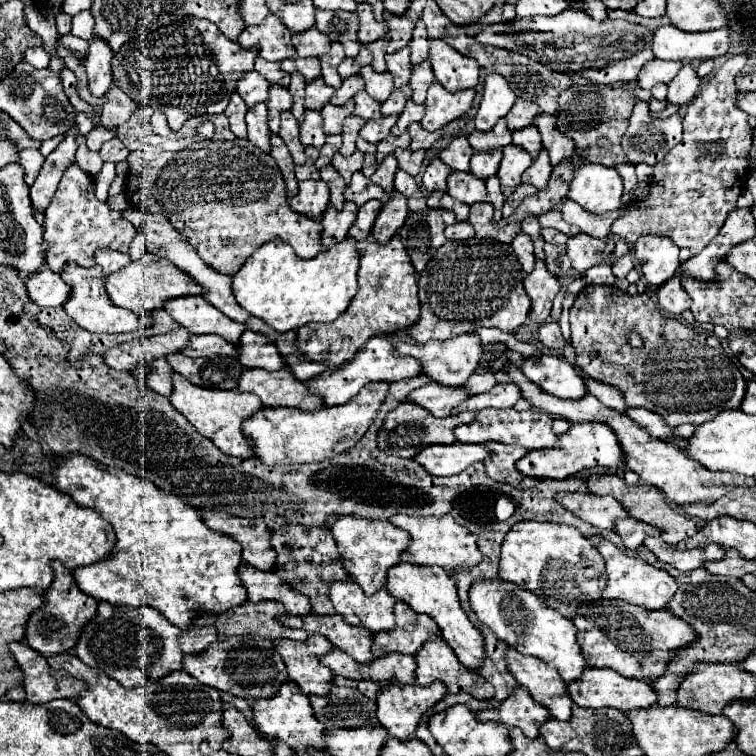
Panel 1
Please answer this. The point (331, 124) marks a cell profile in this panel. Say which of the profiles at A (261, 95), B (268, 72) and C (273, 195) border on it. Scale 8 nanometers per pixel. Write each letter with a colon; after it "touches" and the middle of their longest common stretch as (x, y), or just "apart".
A: apart
B: apart
C: apart

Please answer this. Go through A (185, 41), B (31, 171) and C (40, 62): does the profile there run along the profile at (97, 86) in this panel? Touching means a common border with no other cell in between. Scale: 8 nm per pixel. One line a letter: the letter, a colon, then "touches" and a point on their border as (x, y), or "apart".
A: touches (111, 68)
B: apart
C: apart

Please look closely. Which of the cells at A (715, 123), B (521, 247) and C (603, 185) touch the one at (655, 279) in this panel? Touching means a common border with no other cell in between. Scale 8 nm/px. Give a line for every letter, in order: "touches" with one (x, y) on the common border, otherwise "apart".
A: touches (659, 235)
B: apart
C: apart

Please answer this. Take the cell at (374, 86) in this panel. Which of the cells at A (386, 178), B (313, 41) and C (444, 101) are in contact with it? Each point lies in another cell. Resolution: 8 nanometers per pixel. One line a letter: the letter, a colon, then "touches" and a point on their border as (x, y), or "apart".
A: apart
B: apart
C: apart

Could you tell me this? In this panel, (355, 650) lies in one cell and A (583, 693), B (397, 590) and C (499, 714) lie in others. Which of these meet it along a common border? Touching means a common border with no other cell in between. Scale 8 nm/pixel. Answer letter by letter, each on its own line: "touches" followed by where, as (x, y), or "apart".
A: apart
B: apart
C: apart

